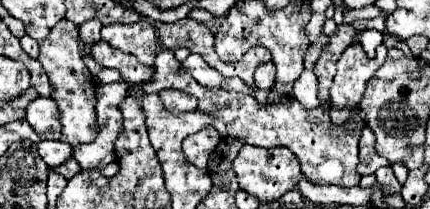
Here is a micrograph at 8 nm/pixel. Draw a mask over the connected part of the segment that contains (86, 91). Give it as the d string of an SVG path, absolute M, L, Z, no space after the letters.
M60 20L46 40L40 44L38 54L40 64L44 66L50 84L52 84L52 98L58 104L60 110L60 122L62 122L62 136L60 142L70 144L72 148L78 144L90 144L94 142L98 134L98 122L96 122L96 80L82 62L80 52L80 36L78 26L70 20Z

